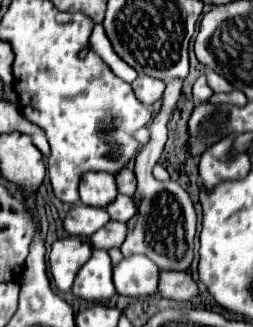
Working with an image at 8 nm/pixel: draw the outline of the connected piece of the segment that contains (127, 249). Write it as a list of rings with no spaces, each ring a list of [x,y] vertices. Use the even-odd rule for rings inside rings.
[[[174,78],[168,82],[166,92],[162,96],[162,106],[154,120],[150,122],[150,140],[148,144],[140,146],[140,152],[136,154],[134,160],[134,174],[138,180],[138,188],[134,192],[134,200],[138,206],[138,214],[128,220],[128,236],[122,244],[122,254],[132,256],[132,254],[144,254],[148,256],[158,268],[166,270],[188,270],[192,264],[192,252],[194,252],[194,232],[196,232],[196,212],[192,206],[192,200],[188,192],[178,184],[178,182],[158,182],[152,176],[152,166],[158,162],[164,144],[166,144],[166,124],[180,100],[182,94],[182,82],[180,78]]]

